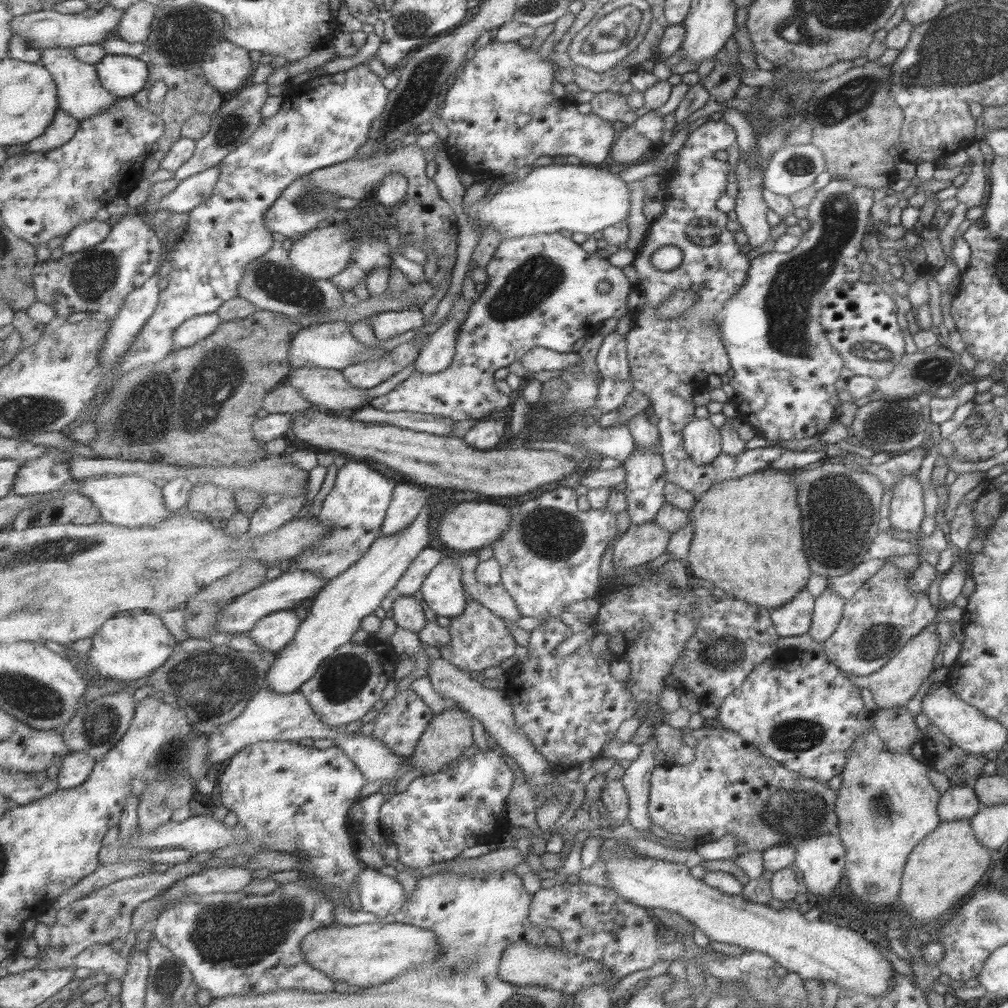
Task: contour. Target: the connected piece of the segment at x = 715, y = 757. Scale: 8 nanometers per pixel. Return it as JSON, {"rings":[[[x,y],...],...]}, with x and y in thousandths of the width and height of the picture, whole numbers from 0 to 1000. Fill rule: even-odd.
{"rings":[[[701,717],[702,730],[688,740],[690,751],[687,757],[674,759],[661,757],[653,759],[645,773],[644,810],[647,816],[667,827],[691,835],[708,835],[726,827],[730,831],[730,847],[758,845],[768,837],[786,837],[789,840],[806,829],[823,827],[832,818],[828,806],[831,785],[821,781],[821,777],[797,771],[786,766],[771,754],[756,749],[745,737],[740,737],[730,726],[710,717]]]}

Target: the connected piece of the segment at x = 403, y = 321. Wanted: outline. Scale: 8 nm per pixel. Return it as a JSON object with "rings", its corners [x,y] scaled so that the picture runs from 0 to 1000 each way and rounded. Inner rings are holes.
{"rings":[[[405,306],[402,309],[382,309],[364,315],[376,336],[390,335],[400,330],[413,328],[424,320],[419,306]]]}

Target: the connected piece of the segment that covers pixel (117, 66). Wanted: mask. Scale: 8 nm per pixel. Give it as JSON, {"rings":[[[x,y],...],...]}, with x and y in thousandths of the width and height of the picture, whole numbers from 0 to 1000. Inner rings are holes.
{"rings":[[[108,54],[96,65],[103,85],[119,97],[134,96],[149,79],[149,65],[141,57]]]}

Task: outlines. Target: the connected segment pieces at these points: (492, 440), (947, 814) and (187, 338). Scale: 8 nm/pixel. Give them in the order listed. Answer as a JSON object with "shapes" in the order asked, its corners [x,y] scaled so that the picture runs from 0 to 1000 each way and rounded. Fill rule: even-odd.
{"shapes":[[[[490,411],[475,417],[474,421],[461,433],[464,440],[476,446],[488,446],[498,438],[504,427],[503,411]]],[[[948,778],[934,788],[930,808],[934,815],[944,816],[953,813],[964,813],[973,802],[974,798],[966,782],[958,778]]],[[[214,310],[188,315],[177,325],[176,332],[173,333],[174,343],[177,346],[192,344],[211,333],[222,319],[220,313]]]]}

